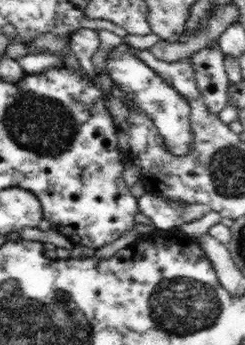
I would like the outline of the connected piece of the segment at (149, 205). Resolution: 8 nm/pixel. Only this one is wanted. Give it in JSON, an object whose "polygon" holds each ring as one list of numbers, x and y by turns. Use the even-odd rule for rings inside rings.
{"polygon":[[145,193,138,199,137,206,138,212,149,218,156,229,169,230,184,223,181,218,186,204,183,202]]}

